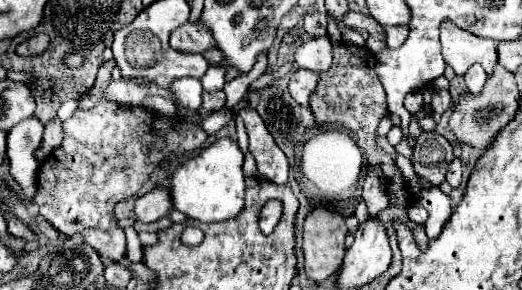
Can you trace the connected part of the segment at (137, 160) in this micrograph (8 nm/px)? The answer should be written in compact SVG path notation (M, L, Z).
M101 103L89 111L77 109L63 123L65 139L39 171L35 201L39 215L57 231L67 237L81 235L101 257L121 261L127 255L125 233L113 217L113 207L141 189L153 169L167 157L167 149L177 155L189 153L205 143L207 133L197 125L183 125L179 119L159 117L141 107Z

